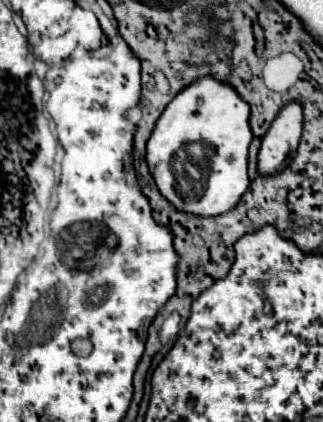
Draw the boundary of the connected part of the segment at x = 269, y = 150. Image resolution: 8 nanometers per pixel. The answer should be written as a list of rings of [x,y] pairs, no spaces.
[[[289,102],[271,124],[259,150],[259,172],[275,174],[285,168],[299,146],[303,128],[303,106]]]

